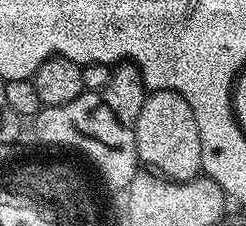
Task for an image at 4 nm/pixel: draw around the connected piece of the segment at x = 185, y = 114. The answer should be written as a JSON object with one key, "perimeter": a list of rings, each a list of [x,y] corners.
{"perimeter":[[[171,90],[150,92],[136,119],[136,151],[138,160],[151,166],[164,178],[174,182],[196,178],[201,171],[202,145],[195,115],[186,99]]]}

